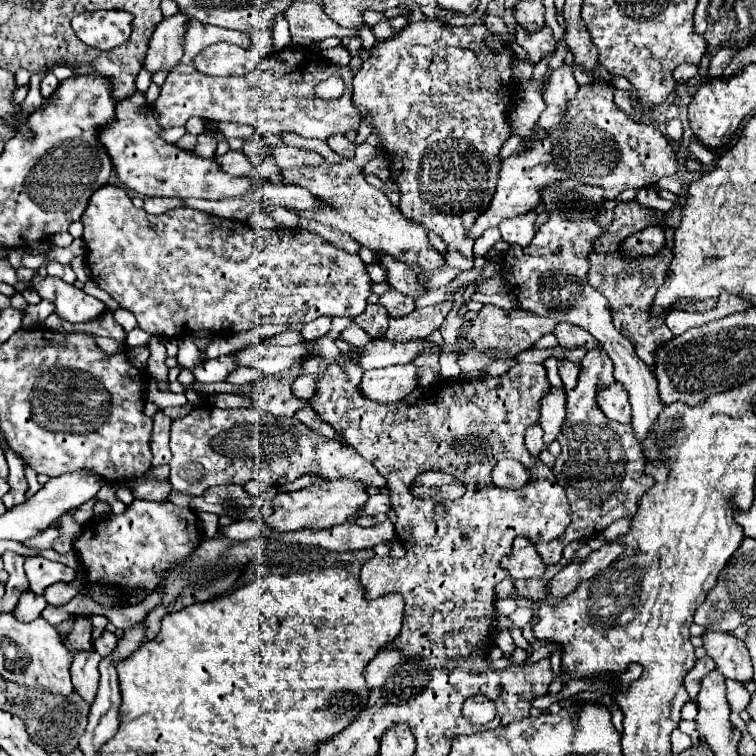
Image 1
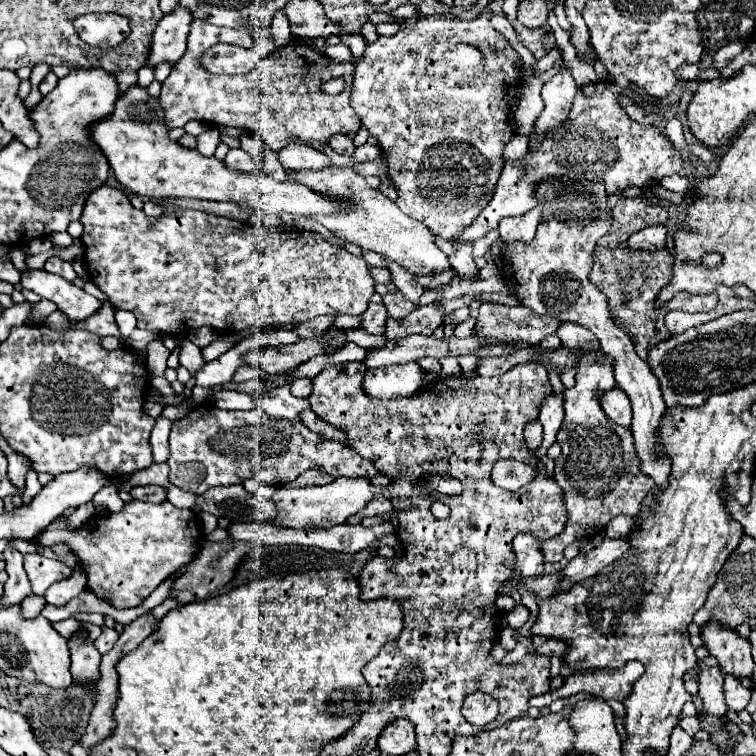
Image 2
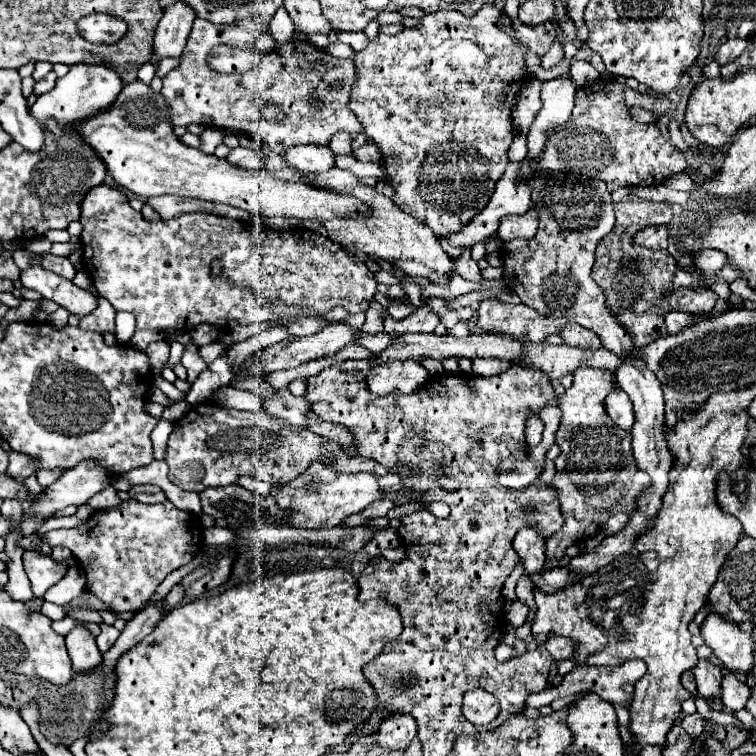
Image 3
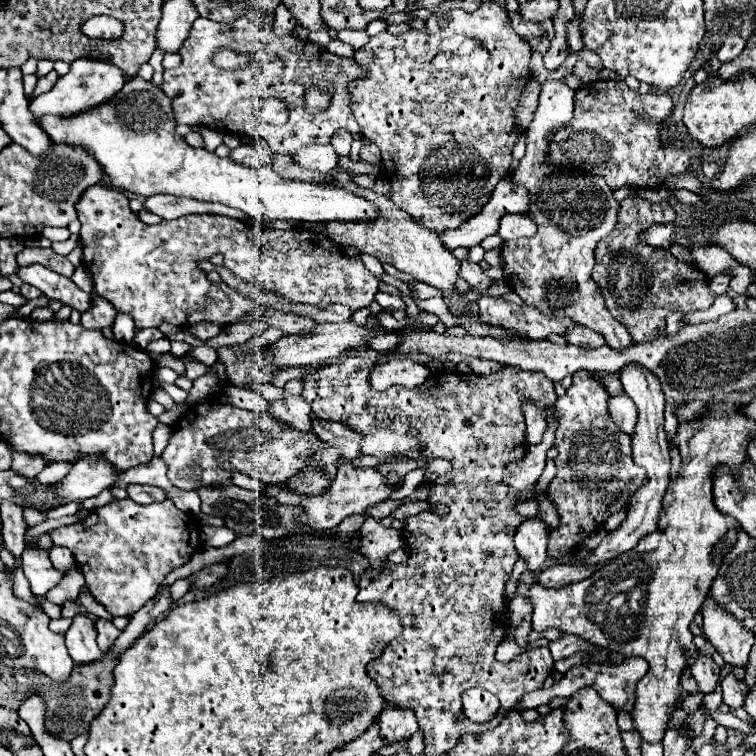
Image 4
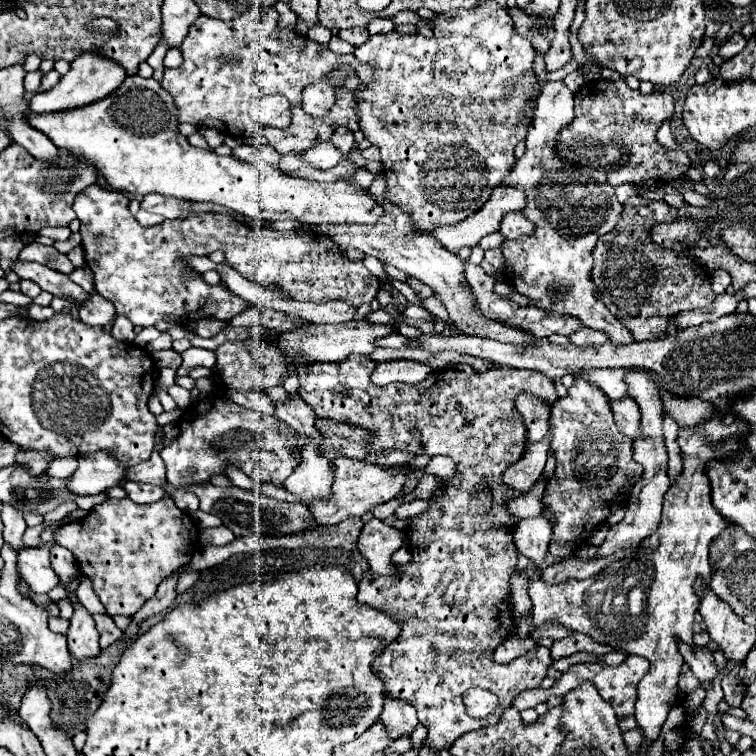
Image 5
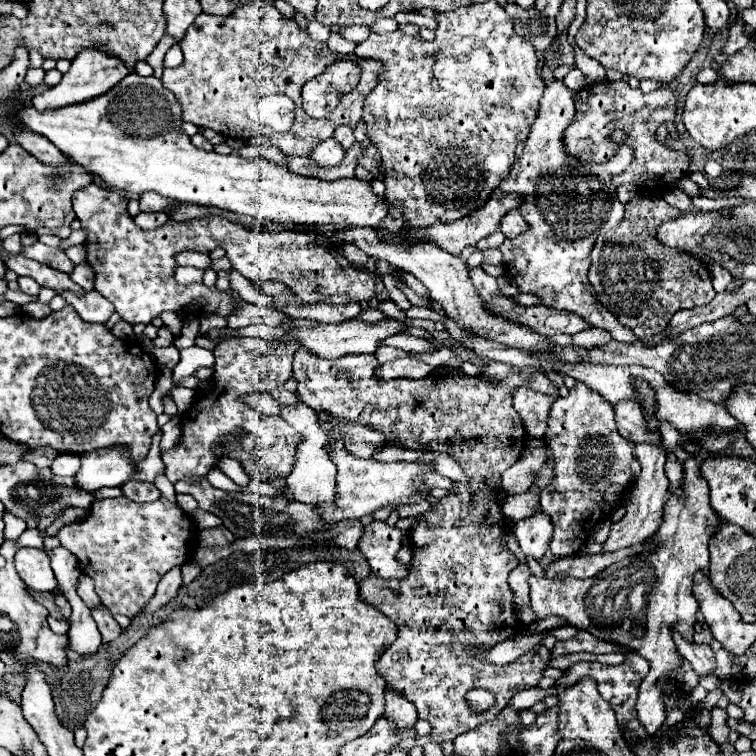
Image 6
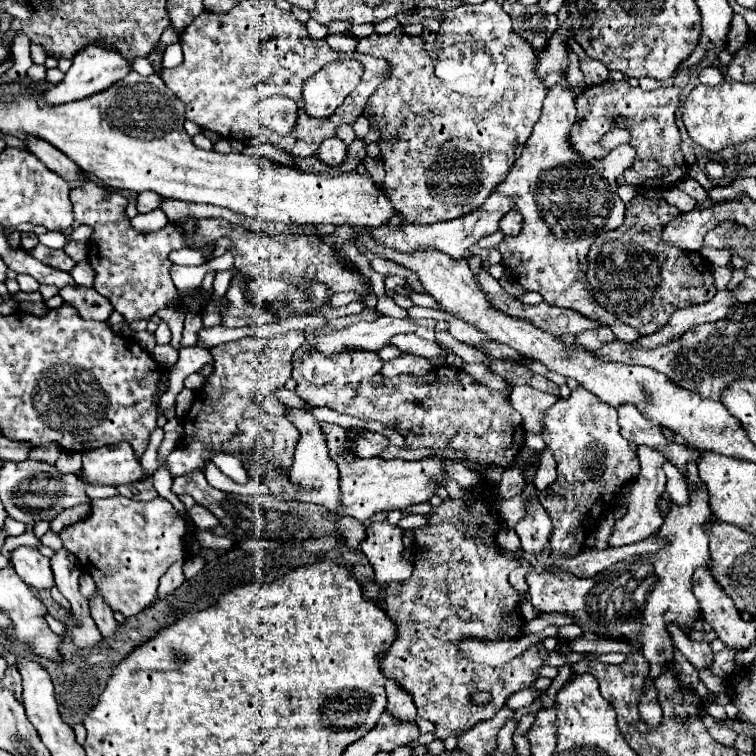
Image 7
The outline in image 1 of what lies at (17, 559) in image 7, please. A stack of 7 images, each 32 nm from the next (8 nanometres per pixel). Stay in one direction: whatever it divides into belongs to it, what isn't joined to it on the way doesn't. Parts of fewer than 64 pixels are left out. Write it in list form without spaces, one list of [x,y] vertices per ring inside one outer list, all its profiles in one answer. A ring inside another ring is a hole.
[[[28,556],[24,570],[30,582],[30,590],[36,594],[42,594],[54,582],[74,582],[78,578],[76,570],[58,562],[50,562],[42,556]]]

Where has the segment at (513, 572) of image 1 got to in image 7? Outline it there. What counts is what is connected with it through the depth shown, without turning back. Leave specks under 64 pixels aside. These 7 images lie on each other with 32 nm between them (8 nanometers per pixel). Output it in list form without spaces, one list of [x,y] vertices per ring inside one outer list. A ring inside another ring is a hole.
[[[532,482],[526,484],[524,494],[528,494],[532,498],[532,502],[528,504],[526,516],[514,526],[514,532],[518,534],[524,552],[528,552],[532,556],[540,556],[550,540],[552,522],[550,522],[550,516],[542,510],[542,504],[538,502],[536,486]]]

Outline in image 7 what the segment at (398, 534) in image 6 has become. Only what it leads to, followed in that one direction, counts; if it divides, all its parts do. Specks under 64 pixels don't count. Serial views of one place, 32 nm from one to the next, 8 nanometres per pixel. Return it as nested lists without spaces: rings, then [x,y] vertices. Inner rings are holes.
[[[372,522],[366,528],[366,538],[360,542],[360,550],[366,554],[374,576],[380,582],[408,580],[412,564],[402,560],[404,530],[388,522]]]

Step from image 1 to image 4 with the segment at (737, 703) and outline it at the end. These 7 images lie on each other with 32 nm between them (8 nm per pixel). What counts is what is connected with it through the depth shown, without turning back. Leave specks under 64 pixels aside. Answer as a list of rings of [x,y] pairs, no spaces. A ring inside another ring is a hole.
[[[726,674],[720,684],[722,684],[722,694],[724,694],[722,702],[724,702],[730,710],[740,708],[740,706],[744,704],[746,696],[748,696],[748,686],[746,686],[744,682],[740,682],[734,674]]]

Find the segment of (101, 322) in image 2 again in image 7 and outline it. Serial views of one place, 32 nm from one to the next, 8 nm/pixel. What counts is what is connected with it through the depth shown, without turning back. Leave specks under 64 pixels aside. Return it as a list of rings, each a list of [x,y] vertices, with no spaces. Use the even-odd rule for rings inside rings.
[[[62,288],[60,296],[64,298],[66,304],[74,306],[78,310],[78,314],[84,320],[98,320],[98,322],[106,322],[110,318],[110,314],[114,312],[112,304],[94,292],[94,288]]]

